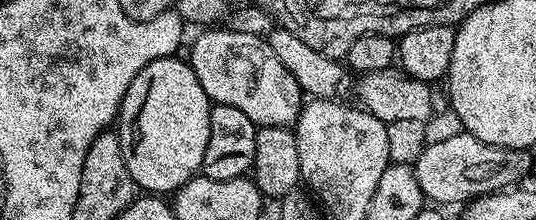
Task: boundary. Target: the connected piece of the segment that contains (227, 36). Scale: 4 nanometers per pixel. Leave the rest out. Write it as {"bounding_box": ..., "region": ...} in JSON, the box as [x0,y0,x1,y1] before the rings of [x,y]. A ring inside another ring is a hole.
{"bounding_box":[188,26,304,128],"region":[[[215,26],[199,33],[190,48],[188,63],[211,102],[236,106],[236,110],[248,114],[254,124],[264,128],[290,128],[297,124],[304,103],[302,87],[288,70],[284,70],[284,62],[272,54],[263,37],[232,32],[225,26]]]}

